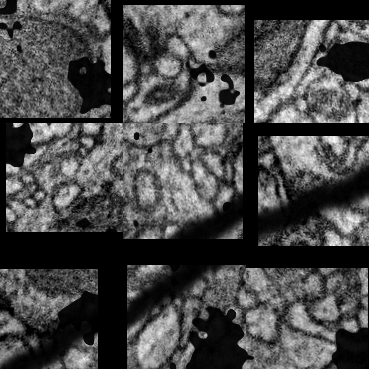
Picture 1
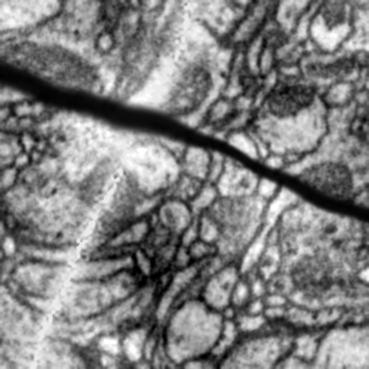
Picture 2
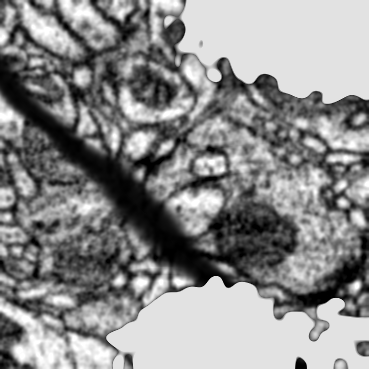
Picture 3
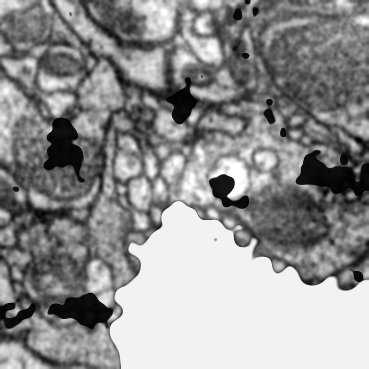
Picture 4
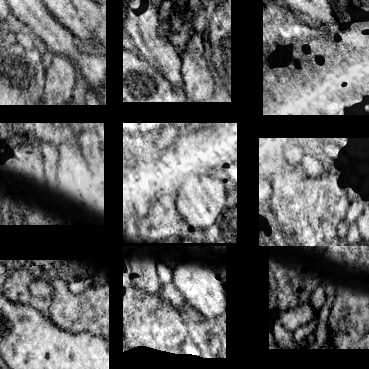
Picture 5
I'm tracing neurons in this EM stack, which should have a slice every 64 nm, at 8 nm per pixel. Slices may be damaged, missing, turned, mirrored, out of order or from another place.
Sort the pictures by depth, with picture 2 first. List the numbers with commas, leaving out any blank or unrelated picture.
2, 3, 5, 4, 1

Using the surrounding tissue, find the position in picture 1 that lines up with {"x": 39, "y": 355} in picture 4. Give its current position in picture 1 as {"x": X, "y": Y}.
{"x": 319, "y": 362}

